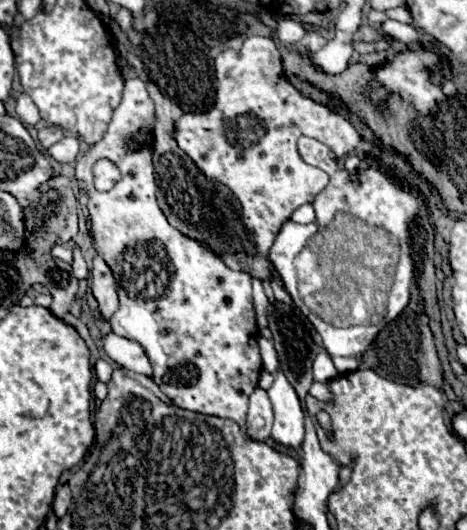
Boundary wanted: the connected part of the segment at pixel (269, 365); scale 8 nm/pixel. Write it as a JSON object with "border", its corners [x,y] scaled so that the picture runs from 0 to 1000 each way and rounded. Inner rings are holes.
{"border":[[[557,636],[552,640],[552,651],[557,651],[557,668],[561,685],[565,685],[565,696],[574,704],[591,704],[591,692],[595,692],[595,666],[587,658],[587,647],[570,636]]]}

